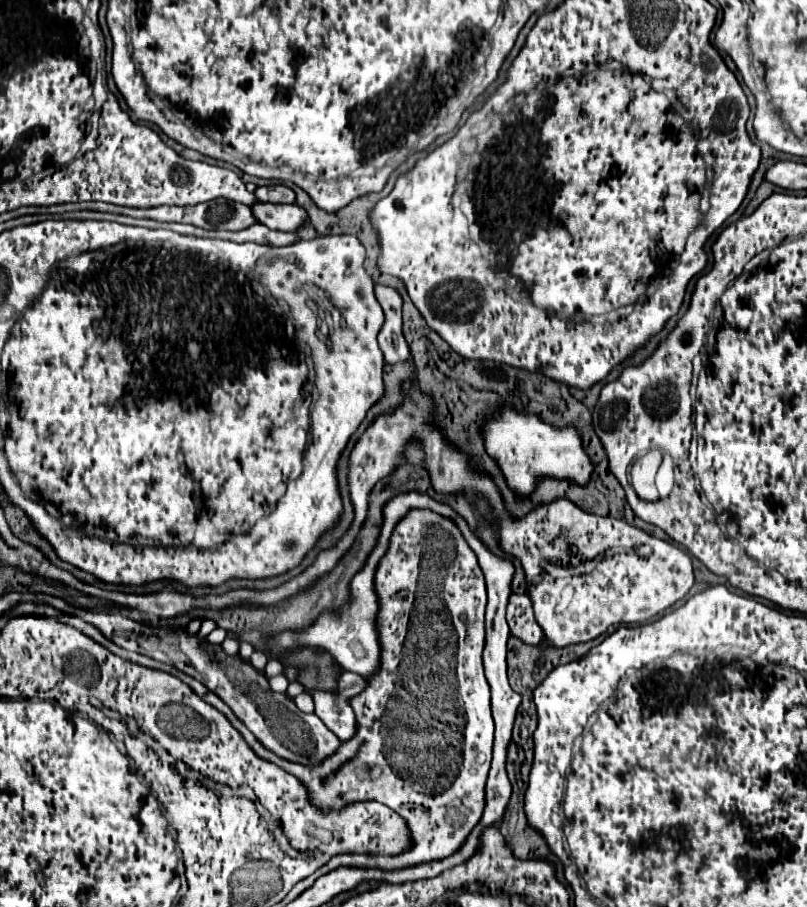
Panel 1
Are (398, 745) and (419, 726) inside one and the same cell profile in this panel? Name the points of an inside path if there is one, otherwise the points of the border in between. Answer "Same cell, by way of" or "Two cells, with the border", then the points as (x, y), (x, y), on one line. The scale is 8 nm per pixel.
Same cell, by way of (406, 732)

